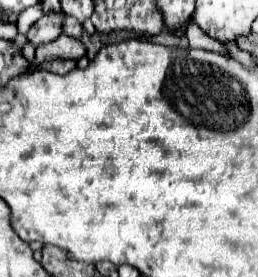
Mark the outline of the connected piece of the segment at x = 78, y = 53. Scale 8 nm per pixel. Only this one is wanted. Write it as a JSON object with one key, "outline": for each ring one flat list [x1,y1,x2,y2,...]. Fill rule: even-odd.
{"outline":[[61,34,57,40,37,46,37,54,35,54,35,60,31,62,29,70,35,70,37,64,41,64,41,60,53,60,53,58,79,60,81,56,85,56,85,46,77,38]]}

